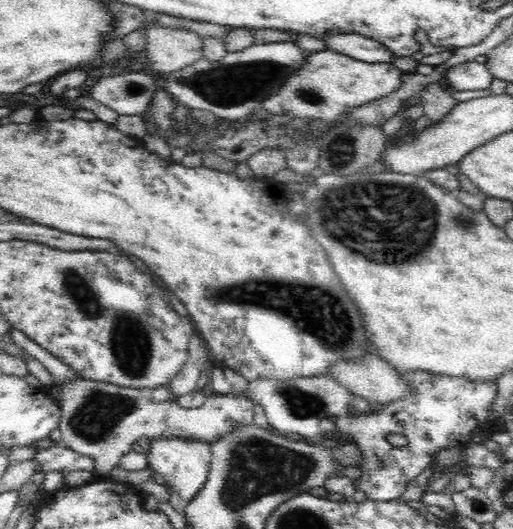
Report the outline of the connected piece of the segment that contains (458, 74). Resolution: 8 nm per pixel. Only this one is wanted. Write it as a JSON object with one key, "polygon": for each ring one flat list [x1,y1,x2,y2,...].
{"polygon":[[476,61,456,65,456,67,448,69,448,73,446,73,447,83,460,91,490,90,490,83,494,78,486,64]]}

